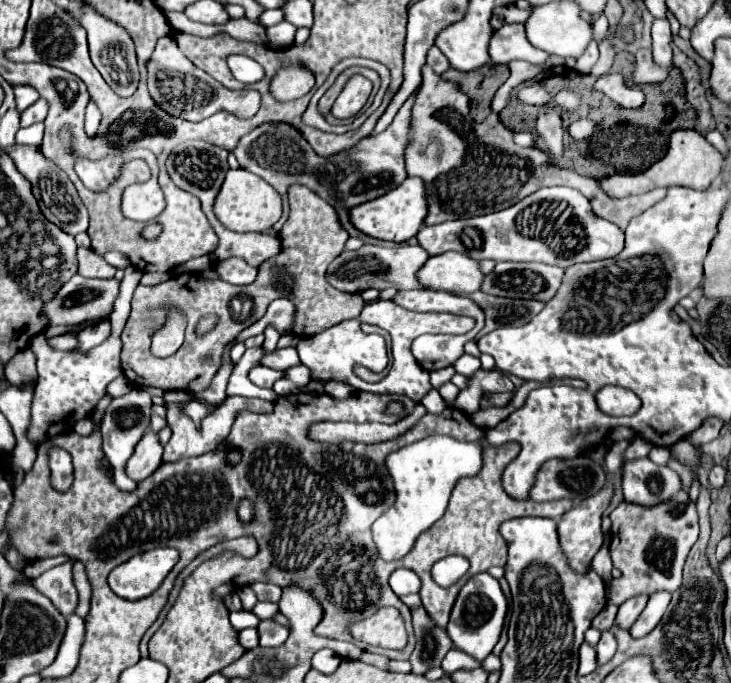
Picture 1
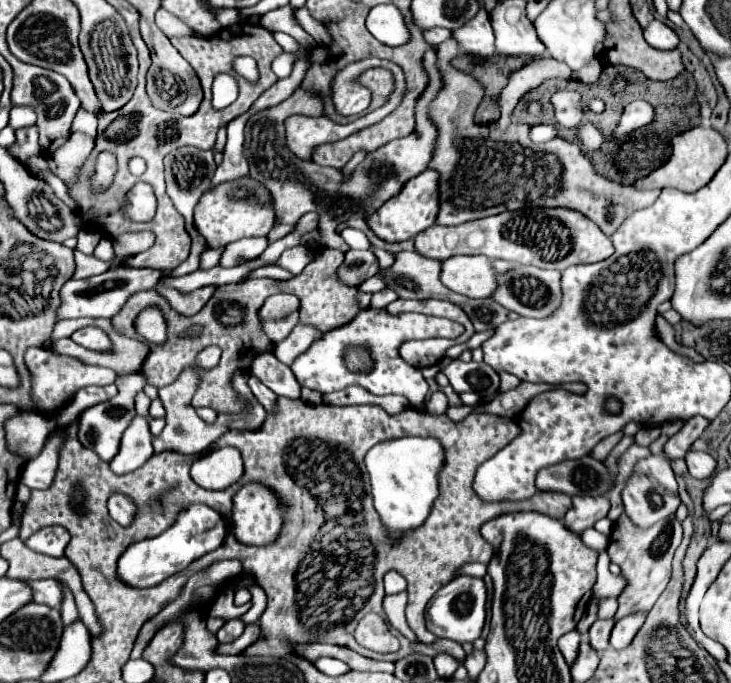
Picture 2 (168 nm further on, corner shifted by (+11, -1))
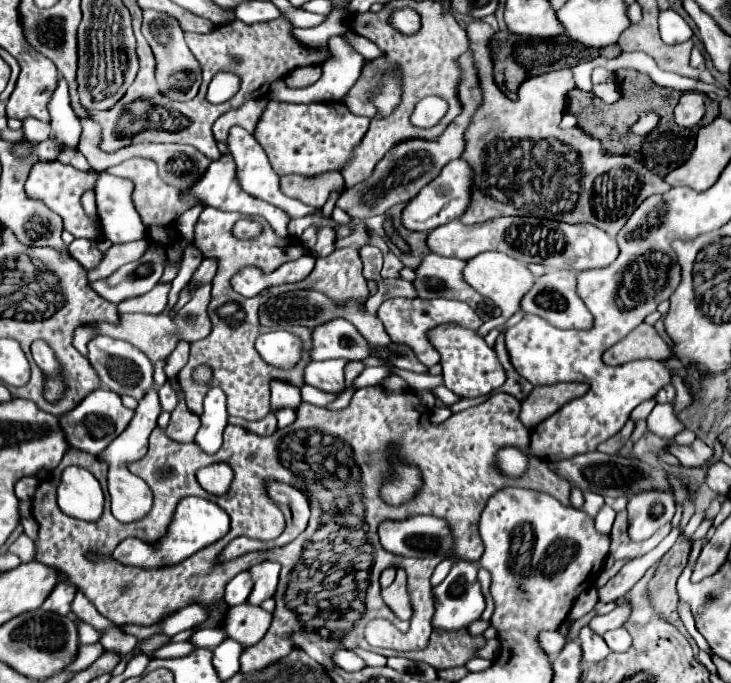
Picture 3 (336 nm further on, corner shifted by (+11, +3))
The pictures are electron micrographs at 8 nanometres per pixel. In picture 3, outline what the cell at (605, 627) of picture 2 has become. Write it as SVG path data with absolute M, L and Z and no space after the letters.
M583 627L579 637L581 637L581 647L583 647L583 661L597 663L611 653L605 639L599 633L595 633L591 627Z

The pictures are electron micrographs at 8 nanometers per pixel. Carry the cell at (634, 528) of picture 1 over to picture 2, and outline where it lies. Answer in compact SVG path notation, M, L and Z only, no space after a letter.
M625 513L615 521L609 541L609 557L613 563L621 567L621 575L627 577L629 585L619 595L619 609L613 621L619 621L631 613L647 613L649 607L653 607L653 603L657 601L657 597L661 595L671 577L671 559L681 543L681 535L681 523L675 517L663 519L649 529L635 527Z

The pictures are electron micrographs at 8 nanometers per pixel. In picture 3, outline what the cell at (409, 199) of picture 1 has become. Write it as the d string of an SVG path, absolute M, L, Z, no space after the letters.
M461 159L449 161L441 173L437 175L437 179L429 181L419 193L417 197L413 197L405 209L401 211L401 223L405 225L405 229L409 231L421 231L421 233L429 233L439 225L445 225L449 221L459 219L461 211L465 211L467 201L469 201L469 191L471 191L471 171L469 165L463 163Z

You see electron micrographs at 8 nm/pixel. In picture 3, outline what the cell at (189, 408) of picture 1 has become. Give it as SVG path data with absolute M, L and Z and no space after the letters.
M209 389L203 403L201 427L195 435L195 443L207 453L215 453L221 447L221 435L225 425L227 425L225 393L221 389Z

